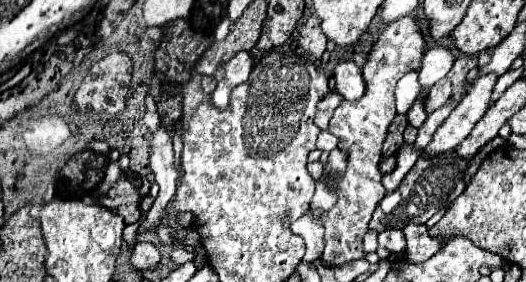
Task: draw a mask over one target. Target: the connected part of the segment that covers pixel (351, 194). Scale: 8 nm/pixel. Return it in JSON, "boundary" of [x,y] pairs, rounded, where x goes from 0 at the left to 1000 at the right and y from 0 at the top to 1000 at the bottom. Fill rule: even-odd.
{"boundary":[[[768,57],[760,71],[749,71],[730,99],[719,149],[703,170],[696,191],[696,220],[688,234],[688,270],[696,291],[696,326],[677,362],[650,362],[627,426],[627,475],[643,482],[643,525],[658,539],[662,589],[654,617],[643,624],[635,667],[639,667],[639,723],[612,759],[608,745],[597,752],[608,766],[608,787],[616,801],[616,901],[612,922],[631,943],[650,943],[658,929],[688,915],[688,844],[700,823],[703,766],[715,738],[715,723],[734,688],[719,603],[719,574],[726,560],[726,511],[738,475],[738,447],[753,411],[749,376],[749,312],[753,291],[779,248],[795,255],[802,241],[802,199],[806,199],[806,121],[795,92],[795,71],[787,57]]]}

